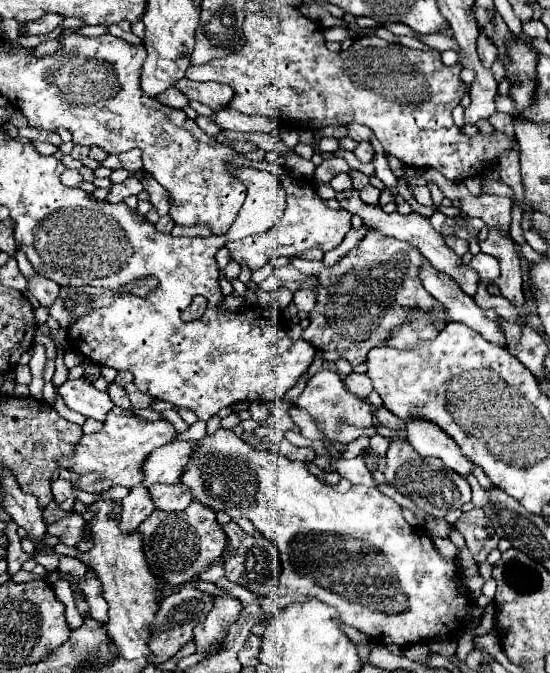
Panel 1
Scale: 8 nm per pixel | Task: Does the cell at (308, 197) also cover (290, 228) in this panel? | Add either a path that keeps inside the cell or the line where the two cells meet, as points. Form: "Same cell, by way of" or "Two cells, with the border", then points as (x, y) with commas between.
Same cell, by way of (311, 215), (294, 228)

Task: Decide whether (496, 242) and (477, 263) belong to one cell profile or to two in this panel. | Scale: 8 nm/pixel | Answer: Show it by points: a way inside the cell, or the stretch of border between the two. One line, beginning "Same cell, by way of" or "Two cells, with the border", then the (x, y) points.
Two cells, with the border (481, 251), (484, 254), (494, 256), (494, 258), (496, 258), (496, 260), (498, 260), (499, 262), (500, 277), (493, 284)

